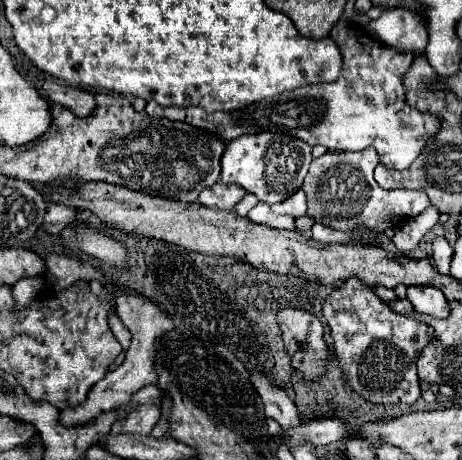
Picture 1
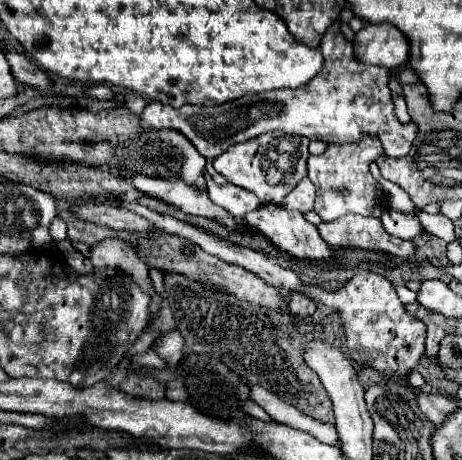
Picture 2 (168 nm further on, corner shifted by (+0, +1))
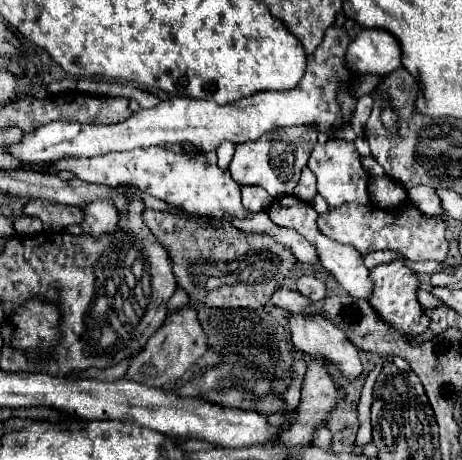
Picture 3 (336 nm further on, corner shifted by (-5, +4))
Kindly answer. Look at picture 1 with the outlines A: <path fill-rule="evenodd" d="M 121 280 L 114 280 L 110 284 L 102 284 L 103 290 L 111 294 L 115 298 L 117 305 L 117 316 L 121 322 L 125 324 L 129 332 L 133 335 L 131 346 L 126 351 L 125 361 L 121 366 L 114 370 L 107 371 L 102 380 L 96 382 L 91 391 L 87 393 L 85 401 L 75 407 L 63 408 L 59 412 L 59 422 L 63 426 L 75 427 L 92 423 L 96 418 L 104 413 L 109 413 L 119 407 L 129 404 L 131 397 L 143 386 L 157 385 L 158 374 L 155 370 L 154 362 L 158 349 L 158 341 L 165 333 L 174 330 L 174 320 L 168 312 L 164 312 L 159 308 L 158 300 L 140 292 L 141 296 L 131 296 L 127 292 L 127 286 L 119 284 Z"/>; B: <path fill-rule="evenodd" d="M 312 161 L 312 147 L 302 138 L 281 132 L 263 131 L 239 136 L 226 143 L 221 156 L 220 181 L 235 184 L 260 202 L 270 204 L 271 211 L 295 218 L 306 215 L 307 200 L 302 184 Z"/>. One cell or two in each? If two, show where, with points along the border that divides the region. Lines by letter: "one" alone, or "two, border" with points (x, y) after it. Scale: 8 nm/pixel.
A: one
B: two, border (301, 189), (294, 191), (280, 202), (270, 205)

